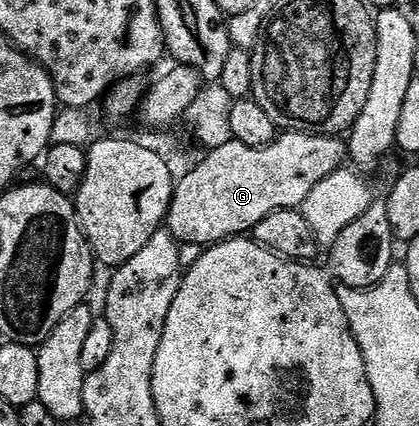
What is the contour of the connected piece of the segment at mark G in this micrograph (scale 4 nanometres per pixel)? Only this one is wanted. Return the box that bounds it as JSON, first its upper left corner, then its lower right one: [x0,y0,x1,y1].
[166,131,348,249]

